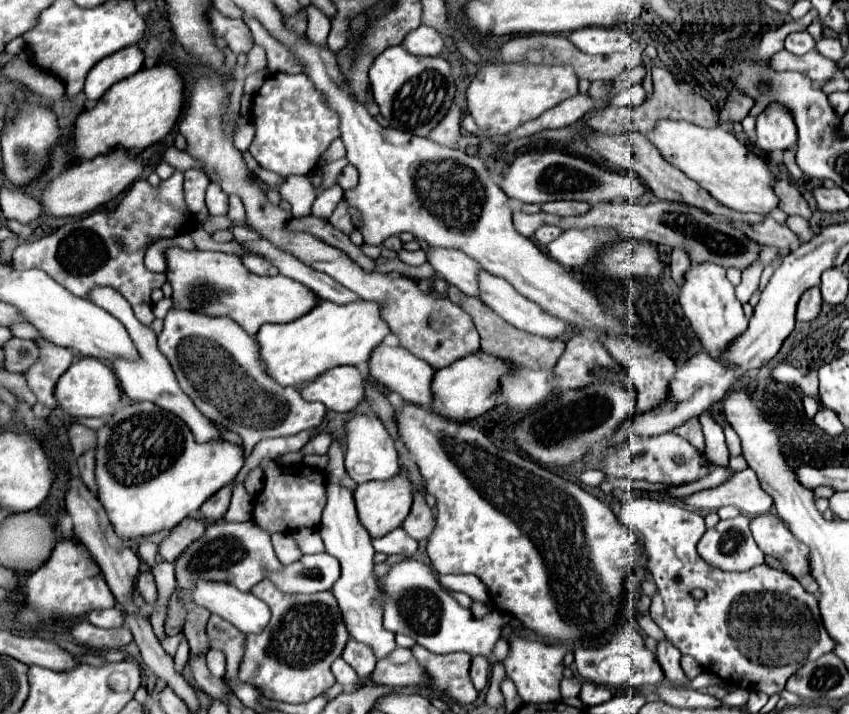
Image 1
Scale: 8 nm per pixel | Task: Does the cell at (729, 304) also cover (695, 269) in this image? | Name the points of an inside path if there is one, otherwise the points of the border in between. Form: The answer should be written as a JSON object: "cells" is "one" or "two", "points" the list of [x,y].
{"cells":"one","points":[[715,278]]}

